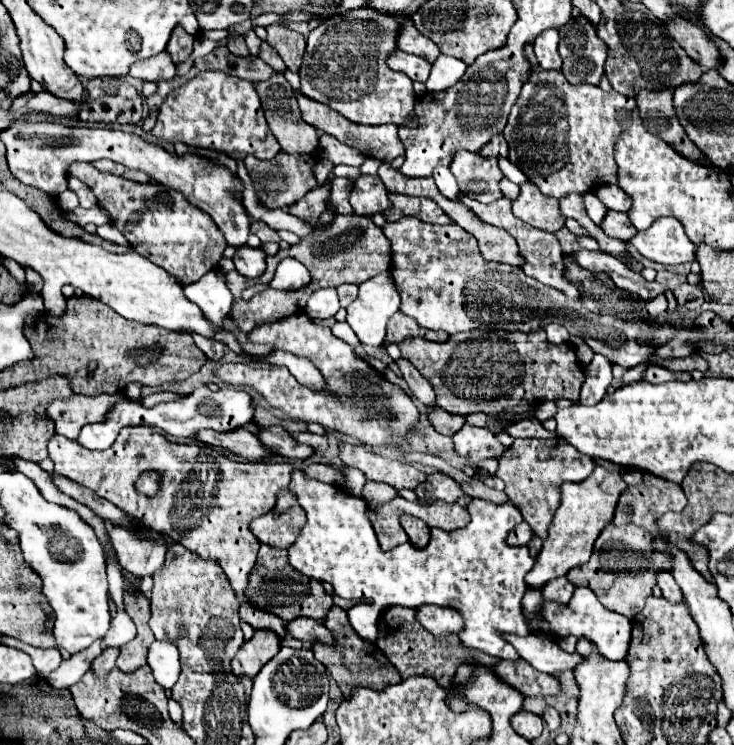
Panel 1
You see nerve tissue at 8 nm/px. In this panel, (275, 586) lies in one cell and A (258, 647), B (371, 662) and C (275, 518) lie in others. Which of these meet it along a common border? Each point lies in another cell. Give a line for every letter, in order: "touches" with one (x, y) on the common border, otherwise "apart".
A: apart
B: touches (328, 613)
C: touches (267, 543)

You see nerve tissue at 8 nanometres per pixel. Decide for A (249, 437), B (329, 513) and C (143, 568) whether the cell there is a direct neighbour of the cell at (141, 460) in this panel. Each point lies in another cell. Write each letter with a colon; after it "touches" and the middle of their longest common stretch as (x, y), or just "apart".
A: touches (255, 460)
B: touches (291, 476)
C: touches (150, 527)

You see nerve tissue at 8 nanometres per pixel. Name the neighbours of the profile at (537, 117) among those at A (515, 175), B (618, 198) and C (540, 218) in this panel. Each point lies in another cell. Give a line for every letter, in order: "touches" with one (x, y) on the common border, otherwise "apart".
A: touches (518, 167)
B: touches (604, 184)
C: touches (541, 190)

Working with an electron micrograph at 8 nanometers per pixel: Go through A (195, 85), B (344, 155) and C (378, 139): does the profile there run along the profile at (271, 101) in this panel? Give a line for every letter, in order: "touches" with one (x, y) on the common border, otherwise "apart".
A: touches (266, 119)
B: touches (318, 144)
C: touches (301, 116)

